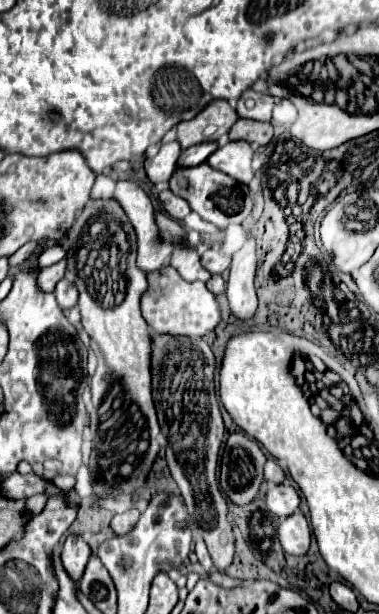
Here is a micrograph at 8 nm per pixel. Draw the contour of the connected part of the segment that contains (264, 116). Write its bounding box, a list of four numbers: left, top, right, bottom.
[238,90,274,122]

